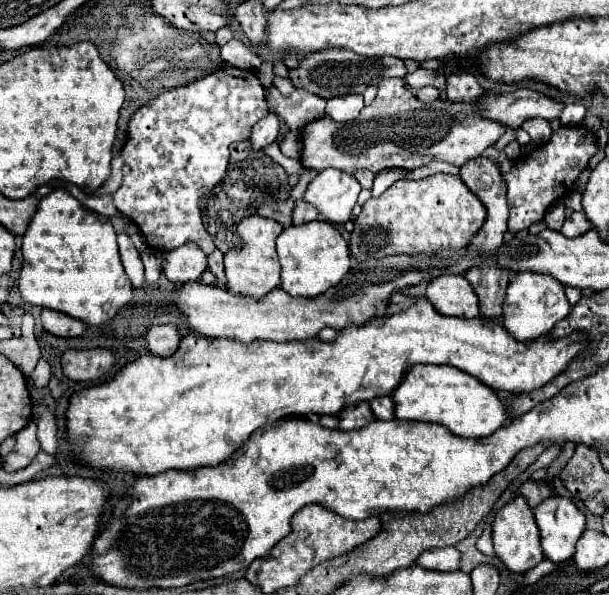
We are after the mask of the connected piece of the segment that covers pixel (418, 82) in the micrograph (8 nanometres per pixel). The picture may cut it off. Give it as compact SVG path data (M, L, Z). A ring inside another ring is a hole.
M418 68L414 74L408 74L406 76L406 82L412 90L418 90L418 88L424 88L424 86L434 86L438 90L446 90L446 76L444 72L438 72L438 70L422 70Z

